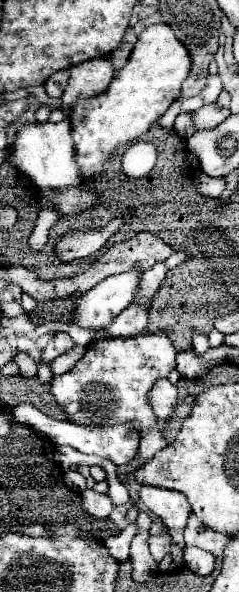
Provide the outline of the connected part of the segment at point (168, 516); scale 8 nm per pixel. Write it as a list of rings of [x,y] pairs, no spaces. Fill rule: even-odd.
[[[143,485],[139,489],[141,501],[145,503],[145,507],[163,519],[163,523],[169,529],[174,541],[179,543],[179,547],[183,550],[186,545],[183,538],[185,523],[191,515],[191,505],[185,499],[183,493],[179,491],[171,491],[171,489],[163,489],[163,487],[153,487],[153,485]]]

